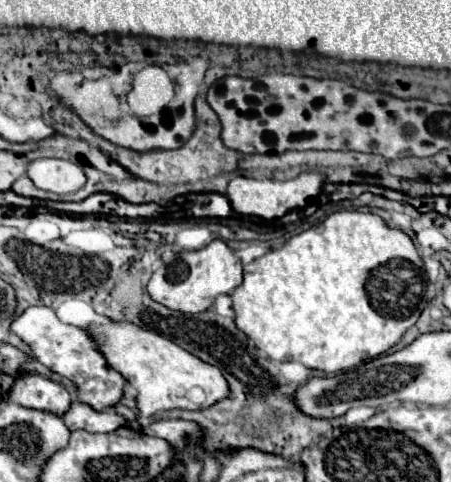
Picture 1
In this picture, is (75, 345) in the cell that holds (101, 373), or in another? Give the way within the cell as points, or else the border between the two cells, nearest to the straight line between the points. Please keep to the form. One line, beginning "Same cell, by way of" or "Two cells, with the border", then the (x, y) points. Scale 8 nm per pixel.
Same cell, by way of (92, 361)

